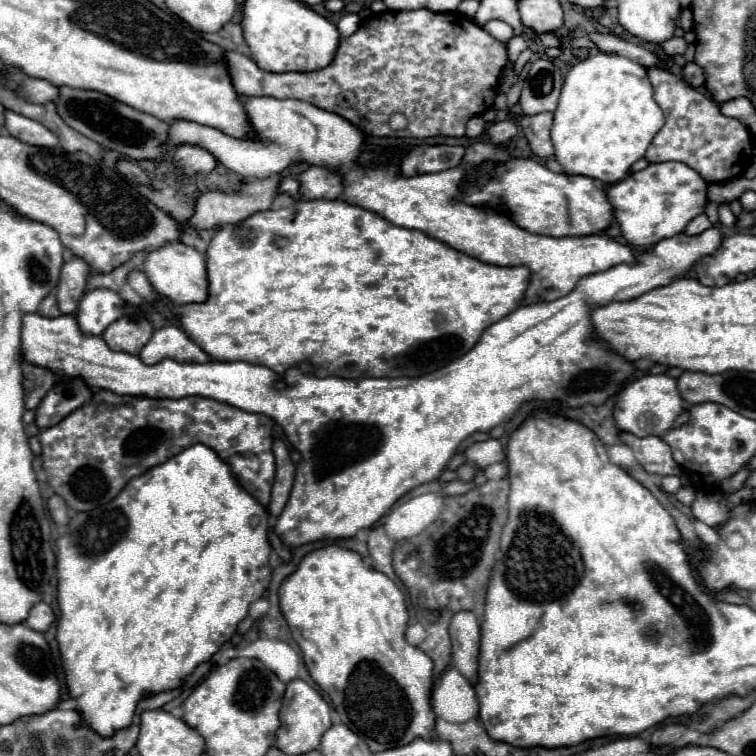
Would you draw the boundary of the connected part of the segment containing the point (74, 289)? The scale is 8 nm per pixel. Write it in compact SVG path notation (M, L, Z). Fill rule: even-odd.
M73 257L71 261L67 261L63 265L59 283L55 287L55 297L57 297L61 313L65 313L65 315L75 313L75 309L85 293L89 275L91 275L91 267L81 257Z

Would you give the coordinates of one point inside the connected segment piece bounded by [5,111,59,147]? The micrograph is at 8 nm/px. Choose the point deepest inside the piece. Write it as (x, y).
(25, 129)

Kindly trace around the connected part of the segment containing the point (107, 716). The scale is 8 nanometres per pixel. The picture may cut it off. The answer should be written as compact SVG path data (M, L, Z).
M201 443L187 447L179 455L171 457L163 465L149 469L147 473L133 477L125 489L107 505L87 513L73 513L65 535L57 539L57 603L59 603L59 619L57 619L57 645L61 653L61 663L65 671L65 681L69 689L69 697L75 699L75 711L81 715L81 725L89 727L101 737L115 735L117 731L131 727L135 707L147 695L157 695L161 691L171 691L183 685L185 677L189 677L195 667L203 661L209 661L219 647L233 637L237 625L247 617L249 605L263 597L269 581L271 581L271 567L269 567L269 553L271 545L267 541L267 527L269 527L269 513L263 505L259 505L239 483L233 479L231 469L223 463L217 453Z

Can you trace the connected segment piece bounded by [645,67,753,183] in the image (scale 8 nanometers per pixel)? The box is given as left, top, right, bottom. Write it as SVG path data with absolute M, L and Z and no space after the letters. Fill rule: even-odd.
M651 67L647 73L655 89L655 101L665 113L665 125L651 141L645 157L651 163L681 161L695 169L707 183L741 177L753 159L753 139L747 127L737 119L721 115L713 99L695 91L681 77L659 67Z

